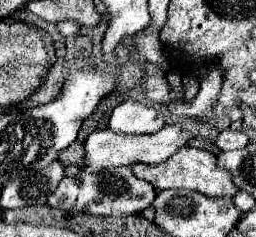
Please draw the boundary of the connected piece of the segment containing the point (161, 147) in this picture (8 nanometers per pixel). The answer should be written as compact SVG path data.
M178 123L166 125L164 129L152 135L126 135L126 133L114 133L110 129L98 129L98 131L92 131L84 143L84 149L86 149L84 167L96 173L108 167L120 167L120 165L132 165L132 163L146 163L146 165L164 163L168 157L172 157L180 147L188 145L192 139L194 135Z

